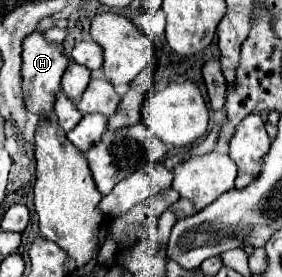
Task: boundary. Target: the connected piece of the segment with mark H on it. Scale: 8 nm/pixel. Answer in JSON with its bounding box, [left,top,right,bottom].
[22,32,70,120]

